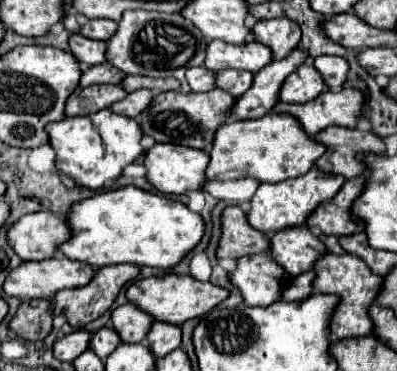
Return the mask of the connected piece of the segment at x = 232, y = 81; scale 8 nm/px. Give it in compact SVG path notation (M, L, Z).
M225 68L215 72L215 86L229 92L231 96L241 96L251 86L251 82L253 82L253 74L245 70Z

